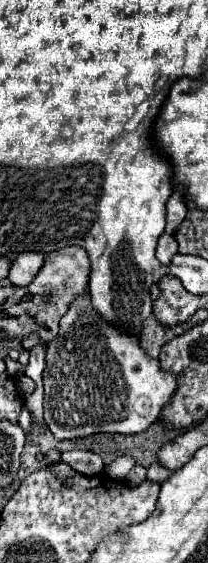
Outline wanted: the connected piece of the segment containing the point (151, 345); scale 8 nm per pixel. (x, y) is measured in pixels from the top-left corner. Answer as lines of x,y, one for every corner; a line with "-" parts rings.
151,315
151,317
145,321
145,329
143,329
143,333
141,333
141,349
145,351
147,357
157,359
161,347
163,347
165,343
169,343
171,339
175,339
177,333
179,333
179,331
173,329
173,327
169,327
169,329
167,329
167,327
161,327
161,325
157,323
157,319

